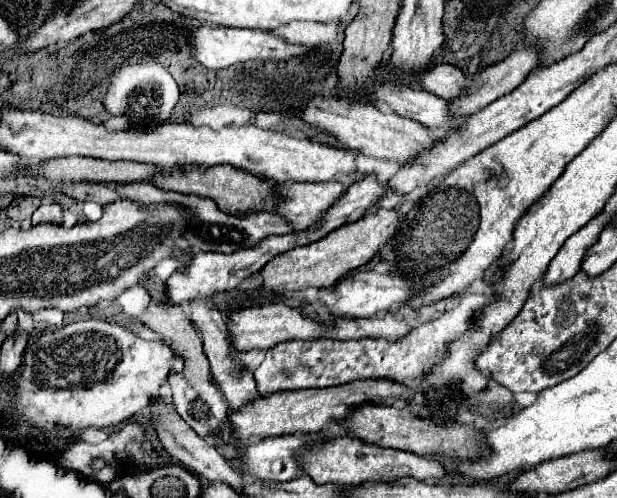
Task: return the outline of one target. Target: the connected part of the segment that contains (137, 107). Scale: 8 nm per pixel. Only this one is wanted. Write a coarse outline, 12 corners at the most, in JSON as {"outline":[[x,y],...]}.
{"outline":[[161,63],[123,65],[103,107],[131,129],[171,119],[179,85]]}

